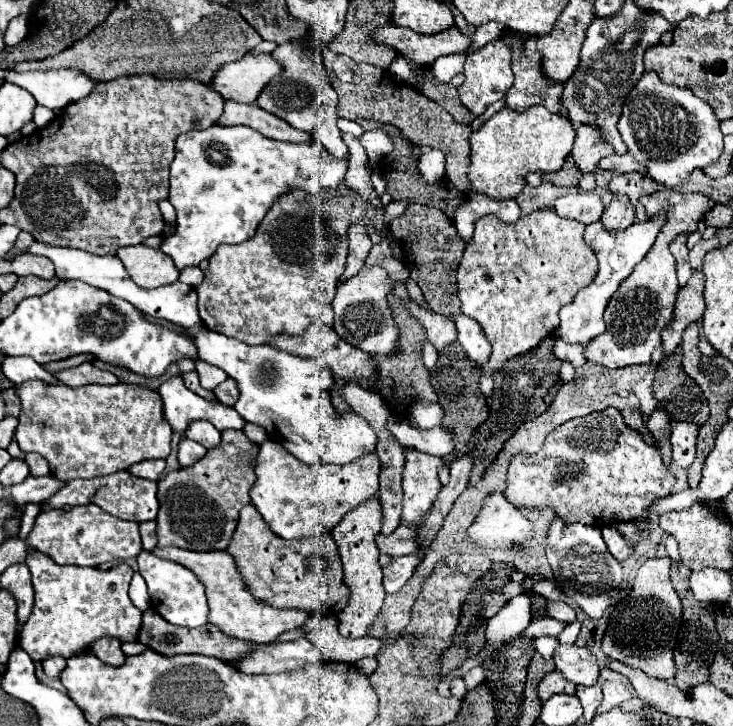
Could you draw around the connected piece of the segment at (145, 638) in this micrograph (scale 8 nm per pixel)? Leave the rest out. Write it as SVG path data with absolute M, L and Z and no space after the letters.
M148 608L142 614L142 626L140 626L138 642L144 644L150 650L162 654L162 656L204 654L204 656L212 656L212 658L218 658L218 660L232 660L232 658L238 658L240 654L246 654L246 652L256 648L256 644L248 644L244 640L232 640L230 636L224 636L222 632L216 630L214 624L206 624L206 626L200 626L200 628L184 628L184 626L168 624L154 608Z

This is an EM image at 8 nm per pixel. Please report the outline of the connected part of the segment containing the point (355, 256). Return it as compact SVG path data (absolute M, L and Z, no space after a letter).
M364 224L350 226L348 228L348 262L346 262L346 270L340 278L342 282L356 276L356 272L360 272L370 248L372 248L372 242L368 238L366 226Z

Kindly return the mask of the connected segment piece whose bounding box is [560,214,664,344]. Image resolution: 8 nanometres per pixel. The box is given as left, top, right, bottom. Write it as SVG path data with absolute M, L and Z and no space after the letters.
M654 216L646 224L632 224L620 232L608 232L600 222L588 224L584 232L584 242L592 248L594 256L598 258L598 274L592 280L590 286L582 288L574 302L564 306L560 310L560 338L568 344L588 344L592 338L604 332L604 308L608 306L608 300L616 292L616 288L626 280L628 274L632 274L634 266L648 254L648 248L652 248L656 234L660 232L660 226L664 224L664 216Z

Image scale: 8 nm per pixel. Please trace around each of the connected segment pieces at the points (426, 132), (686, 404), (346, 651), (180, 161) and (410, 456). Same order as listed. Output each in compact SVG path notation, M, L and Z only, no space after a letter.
M316 48L316 60L326 68L330 84L338 94L338 116L348 120L368 118L380 124L392 124L412 144L428 144L430 148L442 150L446 154L446 178L456 186L458 192L468 194L470 180L466 174L470 166L470 126L456 122L440 104L432 102L414 88L388 82L386 72L372 64L356 64L352 58L334 54L328 48Z
M682 348L672 356L664 356L658 364L652 394L660 408L668 412L672 422L692 422L702 426L708 420L708 400L702 390L690 380L680 366Z
M310 616L302 628L308 632L308 638L320 650L324 662L354 664L360 658L376 656L380 648L380 644L370 644L370 640L352 640L340 636L334 616Z
M210 126L206 130L192 130L178 138L176 142L176 158L170 164L170 196L176 210L176 232L164 236L160 250L168 254L176 268L182 270L186 266L198 266L202 260L208 260L220 244L240 244L256 234L258 224L272 208L272 204L284 196L290 188L302 190L318 200L322 200L324 192L334 192L340 188L344 174L348 170L346 160L332 158L330 152L322 144L292 144L278 142L262 136L260 132L248 126Z
M406 450L406 466L404 466L404 498L402 498L402 518L410 524L420 524L420 520L432 508L432 500L440 492L438 470L444 466L442 458Z

